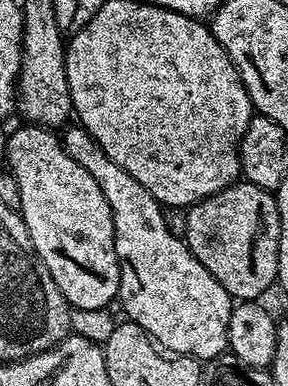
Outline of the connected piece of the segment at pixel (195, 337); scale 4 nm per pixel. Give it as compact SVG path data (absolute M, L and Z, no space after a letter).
M64 128L61 133L65 151L77 163L81 163L81 167L85 167L85 171L89 171L93 179L97 179L97 187L101 187L101 195L105 195L111 208L115 228L115 250L119 260L117 301L118 304L123 304L123 309L127 312L126 320L141 326L156 346L162 347L168 354L194 357L203 363L213 357L222 357L228 352L227 332L233 299L225 291L225 287L221 287L221 283L217 283L217 279L213 279L213 275L209 275L209 271L201 267L186 240L176 237L168 230L163 218L164 210L159 202L153 199L153 195L149 195L149 191L145 191L145 187L141 187L141 183L137 183L137 179L133 179L129 171L117 167L117 163L113 163L113 159L109 159L105 151L101 151L97 139L93 139L93 135L89 135L86 129L71 128Z

